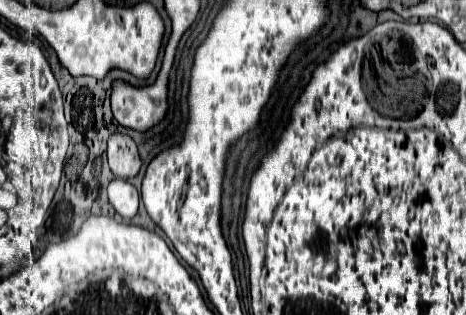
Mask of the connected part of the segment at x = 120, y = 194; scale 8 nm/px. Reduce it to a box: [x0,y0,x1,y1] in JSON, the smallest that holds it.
[108,179,140,219]

